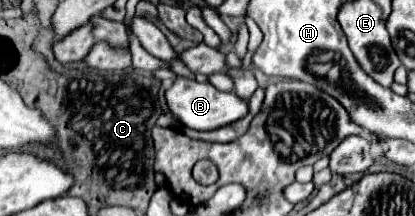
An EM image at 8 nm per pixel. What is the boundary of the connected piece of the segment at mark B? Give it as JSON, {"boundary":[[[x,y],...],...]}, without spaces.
{"boundary":[[[180,76],[166,90],[166,102],[168,108],[174,112],[174,116],[178,118],[178,122],[192,130],[216,130],[248,114],[248,100],[240,98],[234,90],[222,92],[208,82],[196,82],[192,78],[180,78]]]}

